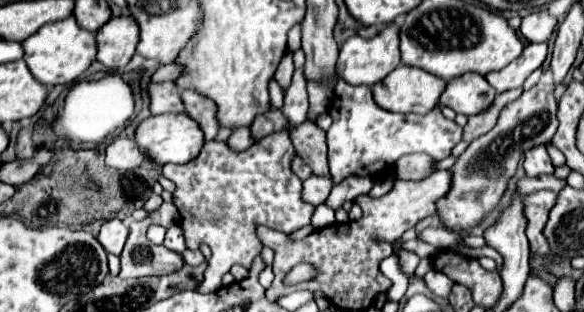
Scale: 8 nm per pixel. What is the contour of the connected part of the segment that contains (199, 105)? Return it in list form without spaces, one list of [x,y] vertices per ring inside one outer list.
[[[191,89],[181,91],[181,97],[183,97],[183,103],[187,105],[185,113],[201,125],[201,129],[205,131],[205,139],[215,139],[217,135],[215,131],[219,131],[219,123],[215,119],[215,103],[207,101],[205,97],[199,97],[199,93]]]

